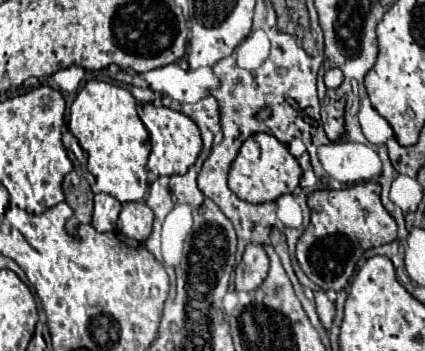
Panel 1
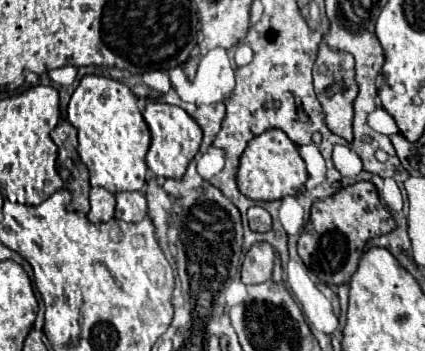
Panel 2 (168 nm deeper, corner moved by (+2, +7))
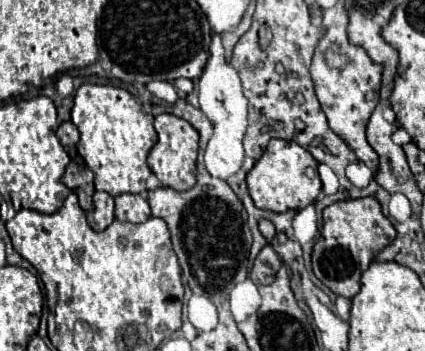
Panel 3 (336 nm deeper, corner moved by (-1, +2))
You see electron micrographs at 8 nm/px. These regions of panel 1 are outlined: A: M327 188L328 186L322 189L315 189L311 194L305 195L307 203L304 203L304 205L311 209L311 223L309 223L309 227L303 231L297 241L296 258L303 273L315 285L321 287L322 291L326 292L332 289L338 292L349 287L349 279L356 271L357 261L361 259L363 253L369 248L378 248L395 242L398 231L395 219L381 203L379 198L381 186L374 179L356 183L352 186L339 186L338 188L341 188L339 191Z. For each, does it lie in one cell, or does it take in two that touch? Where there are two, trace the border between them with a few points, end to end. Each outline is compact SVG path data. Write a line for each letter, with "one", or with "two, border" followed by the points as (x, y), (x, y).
A: one

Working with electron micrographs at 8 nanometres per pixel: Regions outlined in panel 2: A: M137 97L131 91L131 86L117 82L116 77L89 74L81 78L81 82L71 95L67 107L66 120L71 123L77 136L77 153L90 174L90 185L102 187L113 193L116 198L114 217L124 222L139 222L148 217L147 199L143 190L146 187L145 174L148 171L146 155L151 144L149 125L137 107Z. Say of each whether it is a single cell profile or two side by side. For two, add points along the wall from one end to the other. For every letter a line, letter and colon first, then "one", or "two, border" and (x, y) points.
A: two, border (142, 191), (125, 190), (117, 191), (114, 194)

